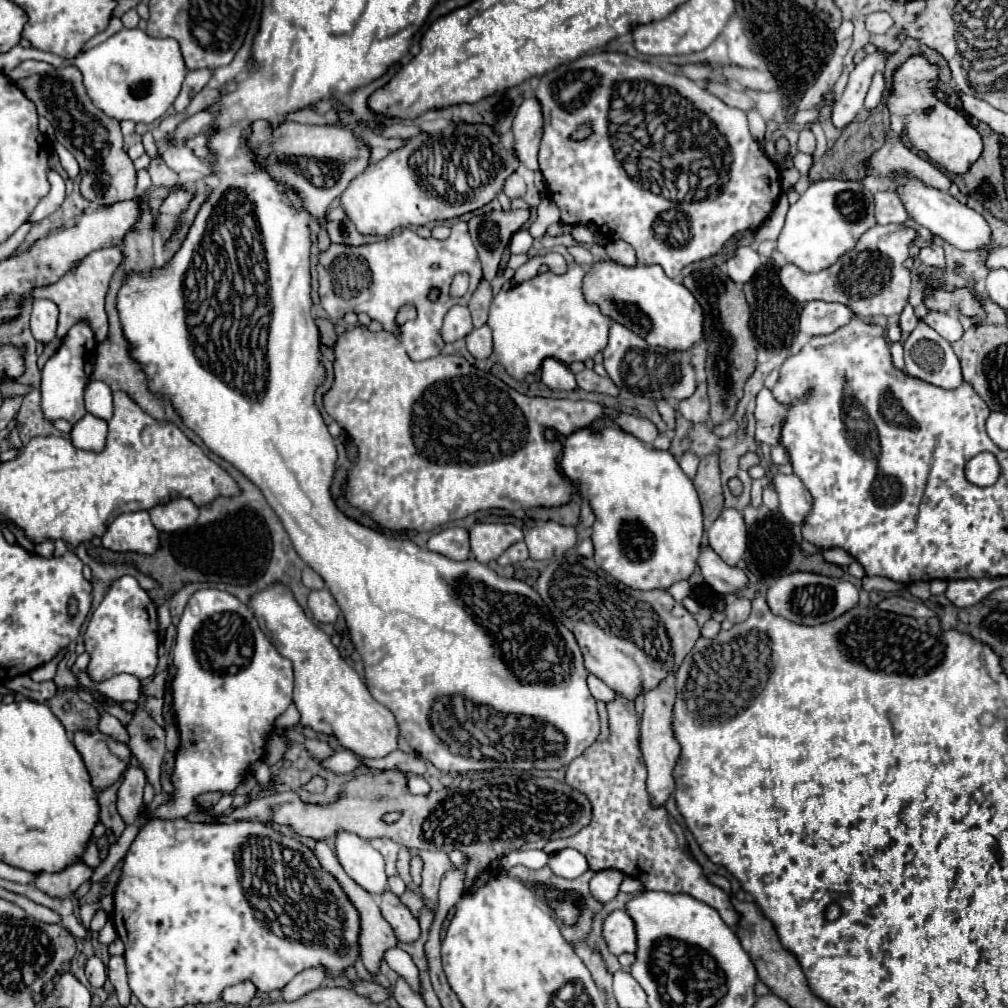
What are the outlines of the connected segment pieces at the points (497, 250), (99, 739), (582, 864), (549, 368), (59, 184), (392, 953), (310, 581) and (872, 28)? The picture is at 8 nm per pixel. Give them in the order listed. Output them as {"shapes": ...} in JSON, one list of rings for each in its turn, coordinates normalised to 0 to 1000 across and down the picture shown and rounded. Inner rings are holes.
{"shapes":[[[[486,208],[482,212],[468,214],[464,218],[466,234],[472,242],[478,266],[480,266],[480,278],[488,280],[496,266],[496,256],[500,246],[506,242],[510,230],[522,224],[526,216],[526,208]]],[[[97,724],[73,726],[73,740],[81,748],[95,784],[113,778],[129,756],[129,742]]],[[[560,841],[556,845],[550,845],[546,849],[544,859],[548,861],[550,867],[558,869],[558,871],[573,871],[583,863],[583,855],[577,849],[577,845],[569,843],[569,841]]],[[[542,355],[538,359],[538,379],[546,387],[558,387],[558,389],[567,389],[573,385],[569,371],[565,365],[550,355]]],[[[50,169],[50,171],[48,171],[48,179],[50,179],[50,185],[52,185],[52,187],[50,187],[48,194],[44,194],[44,196],[40,198],[38,208],[34,208],[34,212],[30,214],[32,220],[40,220],[40,218],[44,218],[46,214],[50,214],[54,208],[60,206],[60,202],[62,202],[62,198],[63,198],[63,179],[60,177],[60,173],[54,171],[54,169]]],[[[389,940],[383,944],[381,952],[387,956],[389,962],[393,962],[407,978],[411,984],[417,984],[417,968],[415,968],[415,960],[409,954],[409,950],[399,942],[399,940]]],[[[304,562],[304,563],[300,565],[300,577],[302,577],[306,583],[321,583],[321,575],[319,575],[308,562]]],[[[867,12],[859,18],[859,30],[863,34],[879,34],[887,26],[887,20],[881,12]]]]}

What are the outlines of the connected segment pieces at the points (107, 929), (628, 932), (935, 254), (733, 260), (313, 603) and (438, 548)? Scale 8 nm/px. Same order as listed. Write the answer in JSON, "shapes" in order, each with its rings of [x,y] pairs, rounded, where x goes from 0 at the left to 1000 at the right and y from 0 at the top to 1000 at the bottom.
{"shapes":[[[[108,912],[102,922],[98,925],[97,933],[102,937],[108,938],[115,931],[117,931],[117,927],[115,921],[113,921],[113,915],[111,912]]],[[[611,903],[607,905],[601,915],[599,915],[599,925],[597,925],[599,933],[603,935],[603,940],[607,946],[615,948],[615,946],[629,946],[631,944],[631,921],[629,921],[629,913],[617,905]]],[[[923,240],[923,242],[915,244],[911,254],[913,254],[913,258],[915,258],[917,264],[923,264],[923,266],[927,266],[927,268],[937,268],[937,264],[938,264],[937,248],[935,248],[935,244],[929,242],[929,240]]],[[[734,244],[720,258],[718,268],[724,274],[724,278],[728,278],[730,282],[738,282],[738,280],[742,280],[748,274],[752,264],[754,264],[752,250],[748,246],[744,246],[744,244]]],[[[321,583],[321,585],[310,585],[306,591],[306,603],[312,611],[312,615],[325,619],[325,617],[333,617],[337,603],[331,595],[331,591]]],[[[442,524],[425,536],[425,546],[435,548],[446,556],[462,556],[466,552],[464,528],[460,524]]]]}

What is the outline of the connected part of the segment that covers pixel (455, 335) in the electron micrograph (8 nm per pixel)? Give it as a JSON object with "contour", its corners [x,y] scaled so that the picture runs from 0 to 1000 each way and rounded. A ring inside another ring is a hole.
{"contour":[[[448,304],[446,310],[440,313],[438,335],[440,339],[452,339],[468,329],[468,315],[464,304]]]}

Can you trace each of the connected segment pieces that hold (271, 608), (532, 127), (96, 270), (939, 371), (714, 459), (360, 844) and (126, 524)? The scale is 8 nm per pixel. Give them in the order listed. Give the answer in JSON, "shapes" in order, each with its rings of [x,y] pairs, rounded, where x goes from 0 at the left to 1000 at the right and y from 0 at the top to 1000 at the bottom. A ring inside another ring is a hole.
{"shapes":[[[[270,579],[262,587],[250,591],[248,603],[266,635],[292,661],[292,698],[302,720],[321,730],[331,730],[337,740],[349,744],[357,752],[381,752],[395,744],[397,724],[393,710],[367,690],[355,667],[343,659],[327,633],[310,619],[288,585],[280,579]]],[[[524,97],[518,101],[510,117],[508,133],[510,133],[508,147],[510,153],[514,155],[514,161],[524,169],[532,171],[534,169],[532,155],[534,155],[534,143],[538,135],[538,111],[532,97]]],[[[115,244],[103,246],[103,248],[95,248],[91,250],[87,256],[83,256],[71,270],[67,270],[63,276],[60,276],[56,282],[50,282],[46,286],[36,286],[34,296],[48,296],[52,298],[58,308],[58,335],[62,337],[65,333],[65,329],[77,321],[77,319],[85,319],[95,335],[97,341],[101,341],[107,333],[107,313],[103,308],[103,296],[105,296],[105,286],[109,286],[109,274],[115,270],[117,262],[121,262],[121,250]]],[[[917,319],[909,323],[909,327],[895,339],[897,343],[897,369],[905,375],[911,375],[915,379],[933,383],[933,385],[950,385],[954,381],[954,369],[950,353],[946,351],[942,339],[938,339],[931,329],[921,325]]],[[[702,450],[694,456],[692,468],[690,468],[687,480],[694,492],[698,516],[702,520],[708,518],[718,504],[718,490],[716,490],[714,464],[712,464],[712,452],[710,450]]],[[[339,825],[333,829],[333,849],[345,869],[367,887],[379,889],[379,885],[385,883],[381,851],[367,839],[367,835],[355,831],[353,827]]],[[[147,508],[119,510],[101,534],[101,542],[111,548],[153,550],[159,540],[157,526],[151,522]]]]}

